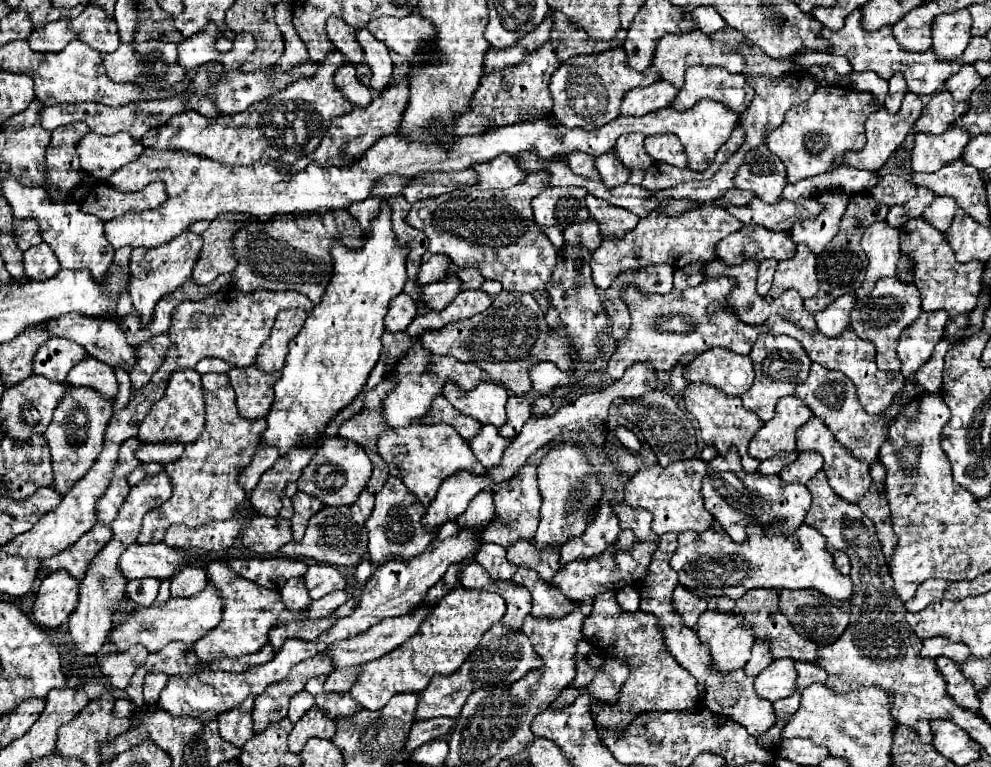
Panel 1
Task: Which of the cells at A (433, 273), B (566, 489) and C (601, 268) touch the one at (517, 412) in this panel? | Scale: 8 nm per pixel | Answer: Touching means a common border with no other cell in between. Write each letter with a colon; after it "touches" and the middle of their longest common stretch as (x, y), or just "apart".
A: apart
B: apart
C: apart

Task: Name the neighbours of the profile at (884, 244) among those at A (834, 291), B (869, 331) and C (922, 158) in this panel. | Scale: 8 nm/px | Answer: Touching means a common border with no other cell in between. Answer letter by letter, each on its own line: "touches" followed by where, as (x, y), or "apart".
A: touches (865, 254)
B: touches (874, 286)
C: apart

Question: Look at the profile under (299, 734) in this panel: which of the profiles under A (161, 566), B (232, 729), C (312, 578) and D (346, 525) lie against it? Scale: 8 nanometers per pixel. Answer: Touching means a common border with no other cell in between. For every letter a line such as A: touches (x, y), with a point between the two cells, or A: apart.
A: apart
B: apart
C: apart
D: apart

